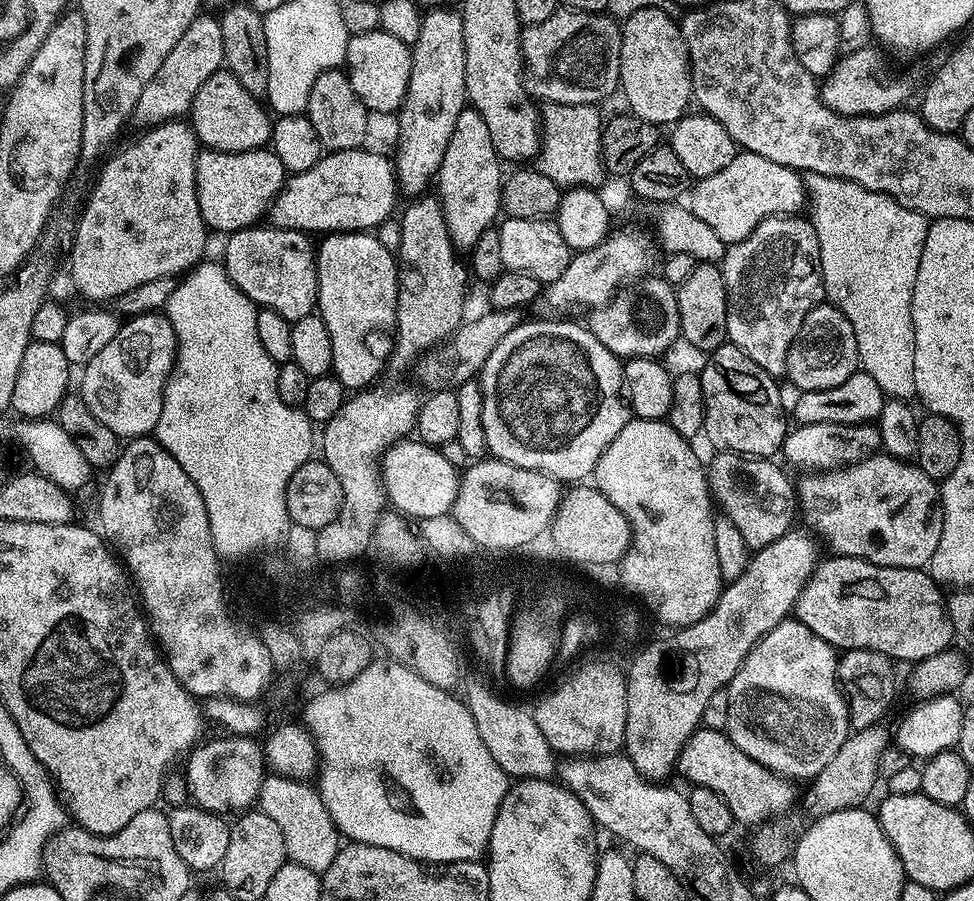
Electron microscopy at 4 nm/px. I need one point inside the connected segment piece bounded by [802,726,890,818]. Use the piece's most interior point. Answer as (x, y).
(845, 781)

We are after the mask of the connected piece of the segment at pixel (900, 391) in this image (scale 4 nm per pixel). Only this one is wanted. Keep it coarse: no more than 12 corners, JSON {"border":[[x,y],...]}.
{"border":[[809,175],[822,292],[911,401],[929,217]]}

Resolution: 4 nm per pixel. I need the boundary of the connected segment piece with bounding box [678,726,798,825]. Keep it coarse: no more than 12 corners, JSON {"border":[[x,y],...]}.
{"border":[[703,726],[680,752],[689,785],[721,796],[737,825],[797,799],[785,777]]}

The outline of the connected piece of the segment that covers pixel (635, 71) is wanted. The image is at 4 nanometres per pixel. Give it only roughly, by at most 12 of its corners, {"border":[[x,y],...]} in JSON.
{"border":[[623,19],[620,92],[631,115],[676,123],[692,102],[679,23]]}

